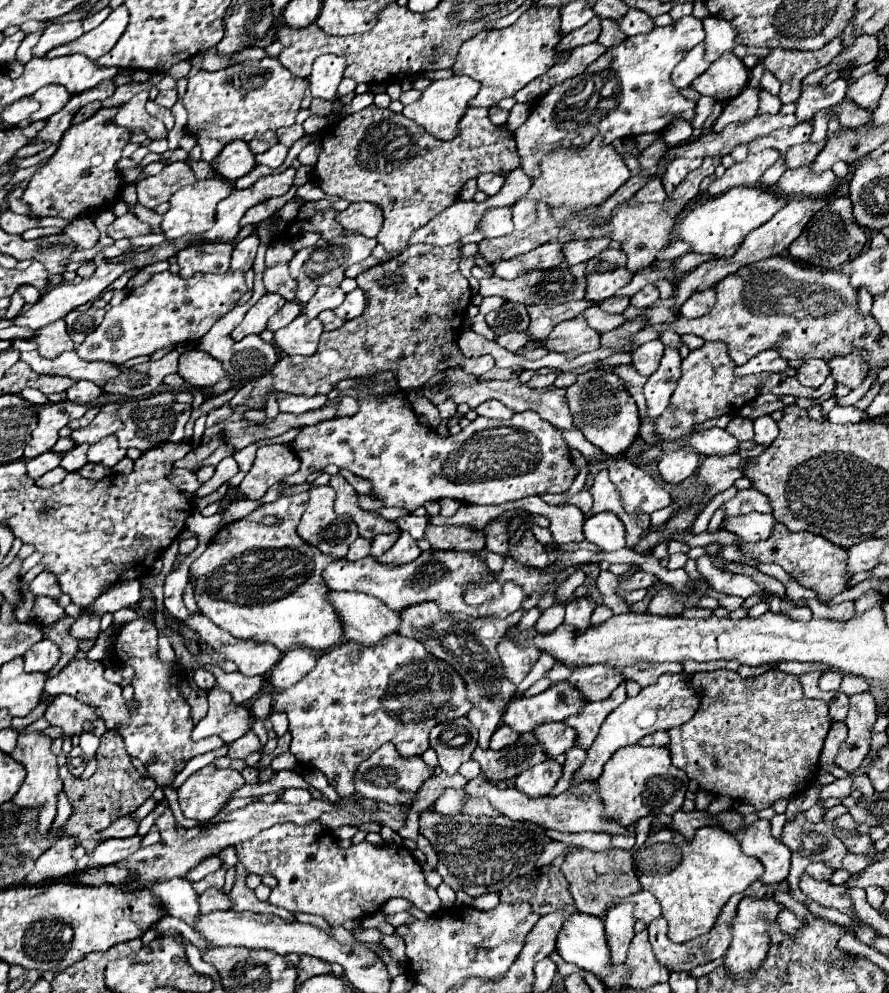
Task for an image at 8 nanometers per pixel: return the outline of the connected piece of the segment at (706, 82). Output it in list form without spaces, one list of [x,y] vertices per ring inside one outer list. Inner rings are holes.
[[[724,54],[712,66],[692,82],[692,88],[702,96],[710,96],[718,102],[736,98],[748,84],[748,68],[734,54]]]

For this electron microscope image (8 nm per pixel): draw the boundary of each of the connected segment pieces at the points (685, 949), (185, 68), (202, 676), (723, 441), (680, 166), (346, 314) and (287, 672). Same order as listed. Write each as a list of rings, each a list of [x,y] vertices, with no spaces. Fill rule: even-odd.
[[[736,894],[728,900],[728,904],[724,904],[718,920],[716,920],[716,928],[712,928],[712,932],[708,932],[708,936],[700,936],[696,940],[688,940],[688,944],[674,944],[668,940],[666,936],[666,920],[660,916],[656,918],[650,926],[648,926],[648,940],[652,944],[652,950],[656,954],[656,960],[658,964],[664,964],[664,968],[668,968],[670,972],[690,972],[694,970],[696,966],[700,964],[706,964],[710,960],[716,960],[716,958],[722,958],[724,952],[728,950],[730,946],[730,940],[732,940],[732,934],[728,930],[728,922],[732,924],[732,918],[734,918],[734,912],[736,912],[736,906],[738,902],[744,898],[744,894]],[[726,914],[730,914],[730,920],[726,918]]]
[[[185,60],[172,66],[172,68],[168,72],[177,81],[181,78],[186,77],[190,70],[191,63],[189,60]]]
[[[196,668],[194,670],[194,682],[202,688],[202,690],[210,690],[214,686],[214,676],[212,672],[204,670],[204,668]]]
[[[722,428],[694,432],[688,444],[702,456],[728,456],[738,452],[738,440]]]
[[[676,158],[668,164],[668,170],[666,174],[662,176],[662,182],[664,182],[664,190],[666,192],[672,192],[686,176],[688,172],[692,172],[696,166],[702,164],[702,158],[700,160],[688,160],[688,158]]]
[[[360,288],[352,290],[350,294],[346,294],[346,300],[334,310],[336,316],[344,318],[344,320],[352,320],[352,318],[358,318],[362,316],[366,308],[366,300],[364,300],[364,292]]]
[[[290,648],[280,662],[270,672],[270,684],[276,690],[290,688],[292,684],[298,684],[300,678],[304,678],[314,666],[318,656],[308,648]]]

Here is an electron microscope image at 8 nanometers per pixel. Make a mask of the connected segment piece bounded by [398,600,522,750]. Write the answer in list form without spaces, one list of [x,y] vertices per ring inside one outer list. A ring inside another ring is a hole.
[[[428,600],[424,604],[412,604],[408,608],[402,608],[400,612],[400,636],[416,638],[424,642],[426,650],[434,654],[440,660],[446,660],[452,664],[462,678],[468,684],[468,698],[472,704],[476,704],[468,712],[468,720],[474,724],[478,730],[478,746],[488,750],[490,748],[490,738],[492,732],[498,728],[500,718],[508,702],[512,700],[514,694],[514,684],[504,678],[502,674],[502,664],[496,652],[496,646],[500,638],[506,634],[510,624],[516,624],[522,616],[512,614],[508,618],[470,618],[470,616],[456,616],[450,612],[440,612],[440,606],[434,600]]]

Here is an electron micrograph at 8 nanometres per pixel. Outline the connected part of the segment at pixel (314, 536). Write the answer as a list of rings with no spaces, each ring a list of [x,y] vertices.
[[[330,486],[310,488],[310,502],[308,502],[308,508],[304,510],[304,514],[300,518],[298,534],[302,536],[302,540],[312,544],[320,552],[334,556],[334,558],[344,558],[346,552],[348,552],[348,546],[358,538],[358,528],[352,522],[352,518],[338,516],[334,512],[334,498],[336,498],[336,492]]]

